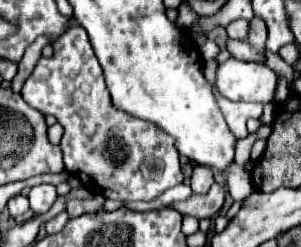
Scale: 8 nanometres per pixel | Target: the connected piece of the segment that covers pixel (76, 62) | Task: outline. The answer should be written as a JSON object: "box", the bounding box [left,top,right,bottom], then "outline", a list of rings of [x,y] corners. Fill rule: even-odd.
{"box":[23,27,183,201],"outline":[[[83,27],[67,29],[53,43],[53,57],[41,57],[23,85],[23,99],[43,115],[53,115],[65,129],[61,151],[65,169],[93,193],[121,201],[151,201],[183,183],[175,139],[125,111],[113,107],[101,65]],[[159,129],[159,141],[157,141]],[[147,161],[147,169],[143,167]]]}

